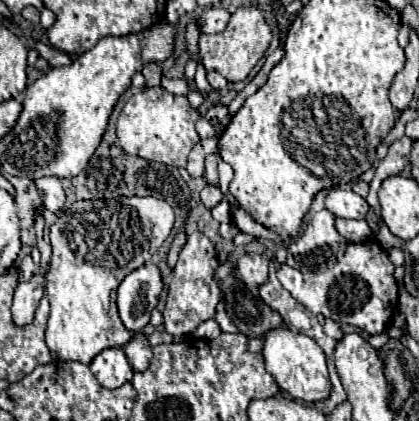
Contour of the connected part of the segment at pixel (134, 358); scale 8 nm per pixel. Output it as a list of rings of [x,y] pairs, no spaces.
[[[136,334],[124,348],[124,354],[134,372],[144,372],[152,360],[152,348],[146,342],[144,334]]]

